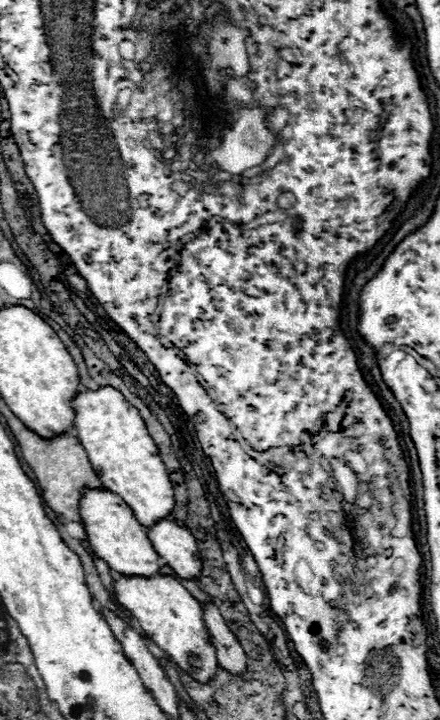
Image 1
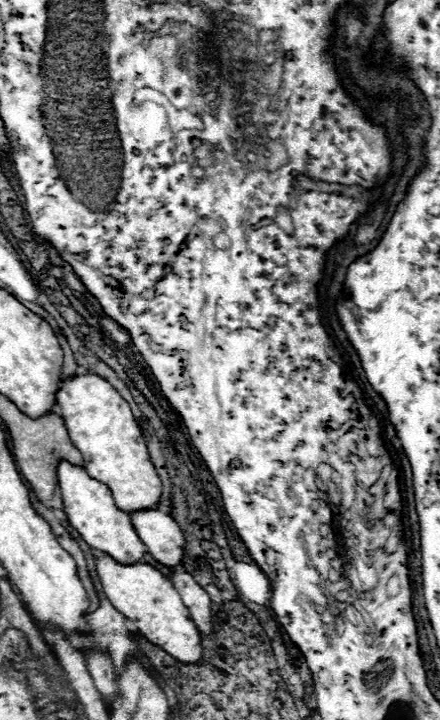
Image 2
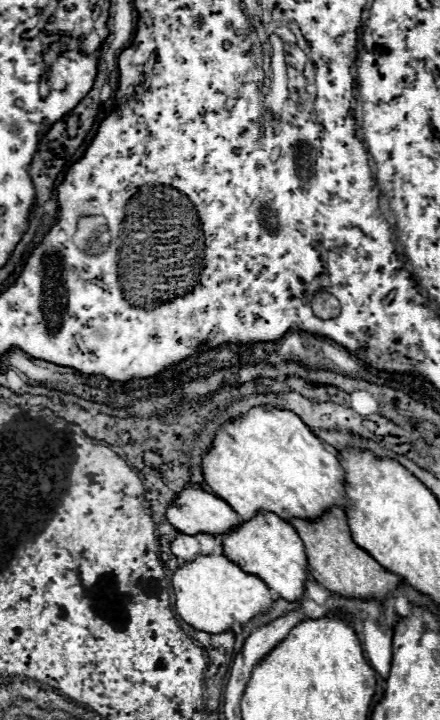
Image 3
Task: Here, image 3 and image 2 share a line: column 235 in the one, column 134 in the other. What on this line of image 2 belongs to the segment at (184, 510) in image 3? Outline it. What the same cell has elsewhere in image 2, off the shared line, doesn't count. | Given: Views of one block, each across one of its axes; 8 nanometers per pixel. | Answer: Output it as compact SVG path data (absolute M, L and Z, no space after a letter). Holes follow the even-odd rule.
M138 510L130 514L132 526L148 552L164 566L180 566L184 554L184 534L170 514L160 510Z

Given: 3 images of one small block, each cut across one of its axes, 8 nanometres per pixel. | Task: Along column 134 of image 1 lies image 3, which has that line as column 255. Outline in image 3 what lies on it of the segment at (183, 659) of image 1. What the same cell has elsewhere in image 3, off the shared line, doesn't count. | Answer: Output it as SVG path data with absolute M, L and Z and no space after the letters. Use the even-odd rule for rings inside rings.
M216 554L198 556L194 562L182 562L172 576L172 586L176 592L176 610L182 620L208 634L246 626L252 618L266 614L274 604L270 588L258 576L246 574L226 556Z

